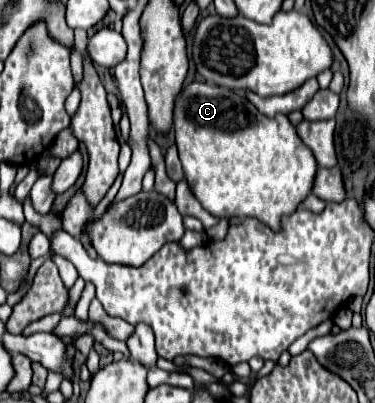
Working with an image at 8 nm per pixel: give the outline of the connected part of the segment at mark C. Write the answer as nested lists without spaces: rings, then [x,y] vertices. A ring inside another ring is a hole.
[[[207,82],[187,84],[175,100],[173,126],[179,160],[183,164],[189,190],[201,202],[201,206],[217,218],[251,216],[263,220],[271,228],[279,228],[281,216],[295,212],[301,200],[311,192],[317,162],[309,148],[305,148],[301,138],[297,136],[295,126],[289,122],[287,116],[263,116],[247,100],[243,90],[221,88]]]

